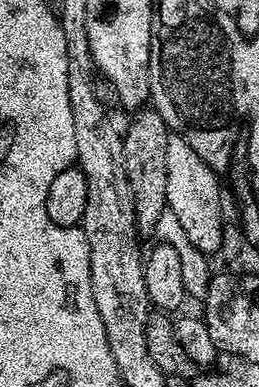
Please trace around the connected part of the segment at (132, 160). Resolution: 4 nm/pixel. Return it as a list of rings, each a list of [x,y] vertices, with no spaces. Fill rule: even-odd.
[[[138,109],[133,112],[134,120],[124,127],[122,144],[128,169],[128,185],[132,185],[132,201],[136,209],[139,236],[153,236],[161,214],[167,209],[165,193],[167,192],[167,148],[172,134],[166,126],[164,117],[153,109]]]

